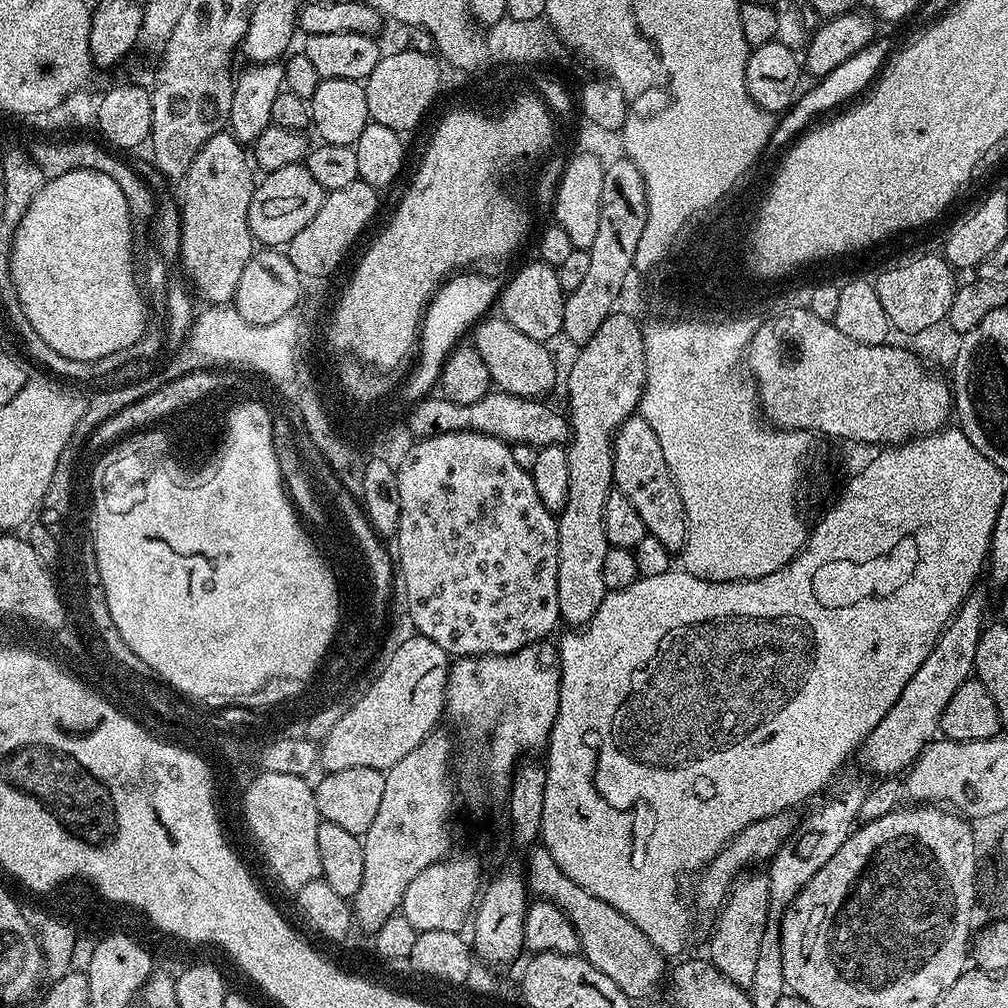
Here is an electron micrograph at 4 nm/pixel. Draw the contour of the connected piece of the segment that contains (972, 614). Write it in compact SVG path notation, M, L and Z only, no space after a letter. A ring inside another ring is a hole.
M980 590L968 593L962 606L956 611L952 621L944 627L934 650L926 654L926 662L918 666L914 678L906 682L906 690L890 706L886 718L874 726L874 730L860 745L858 757L873 772L876 778L896 778L907 773L908 769L920 759L924 748L937 739L940 732L942 710L946 710L946 702L954 698L954 690L962 686L973 675L976 667L976 651L978 638L985 627L984 607L988 604Z

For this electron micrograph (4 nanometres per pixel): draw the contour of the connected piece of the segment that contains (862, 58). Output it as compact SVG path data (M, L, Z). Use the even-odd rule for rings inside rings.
M883 36L877 37L853 58L848 58L830 74L821 77L815 83L817 85L814 88L808 92L807 90L803 91L788 111L783 113L783 116L775 123L769 140L769 147L771 149L787 147L814 122L812 120L818 114L822 114L846 101L849 103L859 97L877 79L881 68L887 63L893 51L891 48L892 44L888 39L883 38Z

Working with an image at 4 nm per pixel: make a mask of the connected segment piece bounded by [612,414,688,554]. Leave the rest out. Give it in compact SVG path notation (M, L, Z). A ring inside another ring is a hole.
M633 414L626 422L622 422L612 438L612 457L612 482L615 491L630 498L634 510L638 510L646 526L648 535L658 538L658 542L662 542L662 546L666 546L666 550L673 554L683 553L688 537L688 519L682 506L682 494L678 494L678 486L670 474L670 466L666 466L662 445L658 443L658 434L654 434L654 429L644 416Z

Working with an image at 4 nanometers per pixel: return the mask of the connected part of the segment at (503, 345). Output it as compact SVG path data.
M484 318L475 325L471 333L471 347L478 350L482 362L490 370L493 385L501 392L508 392L512 396L527 396L540 398L556 384L556 364L547 352L545 345L539 340L522 334L513 324L503 318L490 320Z

